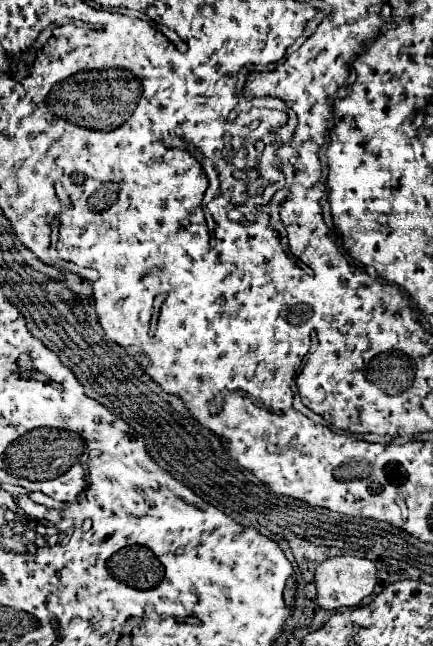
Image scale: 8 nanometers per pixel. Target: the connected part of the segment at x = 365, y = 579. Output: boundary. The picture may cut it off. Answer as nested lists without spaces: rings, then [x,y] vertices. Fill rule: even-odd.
[[[352,555],[332,557],[322,561],[314,573],[316,581],[316,603],[326,611],[337,611],[342,608],[356,607],[364,597],[372,595],[376,585],[376,567],[370,559],[360,559]]]

